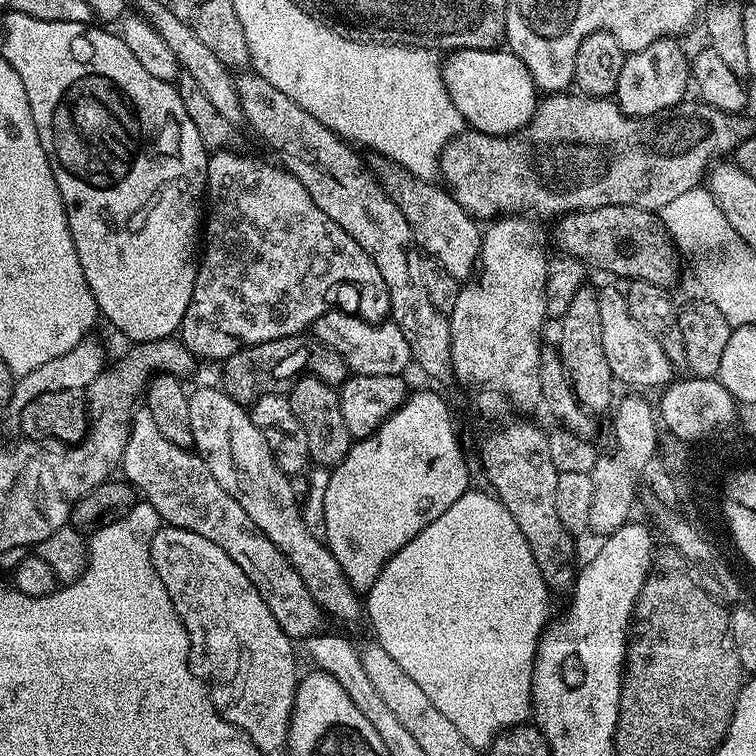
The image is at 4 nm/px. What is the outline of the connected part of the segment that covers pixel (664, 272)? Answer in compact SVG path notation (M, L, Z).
M602 206L590 208L586 212L569 212L559 221L556 228L556 240L560 243L560 252L573 258L588 256L604 272L613 272L616 276L625 276L625 281L645 280L654 282L654 286L666 289L680 276L680 260L676 257L678 248L664 228L664 223L655 211L634 206Z

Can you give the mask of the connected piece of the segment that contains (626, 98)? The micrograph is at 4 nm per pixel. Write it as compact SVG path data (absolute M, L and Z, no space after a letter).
M676 38L655 40L646 50L625 55L614 99L626 115L658 116L685 99L684 91L690 88L690 56L680 49L680 42Z

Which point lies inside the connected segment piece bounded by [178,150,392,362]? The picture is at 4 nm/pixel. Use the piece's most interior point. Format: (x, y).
(272, 261)

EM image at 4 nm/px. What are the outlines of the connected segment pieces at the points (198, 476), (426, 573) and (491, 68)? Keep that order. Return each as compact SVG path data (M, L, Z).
M147 406L137 407L132 413L122 476L154 506L165 525L202 534L202 538L210 538L214 546L222 546L222 550L242 566L246 578L250 578L266 606L270 606L270 614L274 614L278 626L282 626L287 636L307 638L321 631L322 609L310 590L306 590L306 582L302 582L295 566L274 542L270 542L270 538L266 538L266 534L262 534L262 530L258 530L243 506L229 492L222 490L213 465L207 464L199 452L180 448L171 436L162 434Z
M469 490L442 514L442 518L434 518L426 530L422 530L398 554L394 554L386 562L382 574L374 582L374 586L366 593L366 616L372 619L372 628L376 631L375 639L381 648L422 686L426 693L426 698L454 722L454 727L458 729L458 734L470 742L470 746L484 750L489 747L505 730L529 723L532 716L532 671L536 665L536 647L540 644L540 636L550 623L548 616L548 596L550 589L547 582L542 578L538 570L538 562L534 562L534 554L530 554L530 546L526 546L526 538L522 538L522 530L518 530L518 522L510 518L510 510L502 506L502 502L496 499L491 491L475 492Z
M461 48L445 61L444 82L452 101L475 131L491 136L515 137L538 111L538 89L526 62L511 50Z

